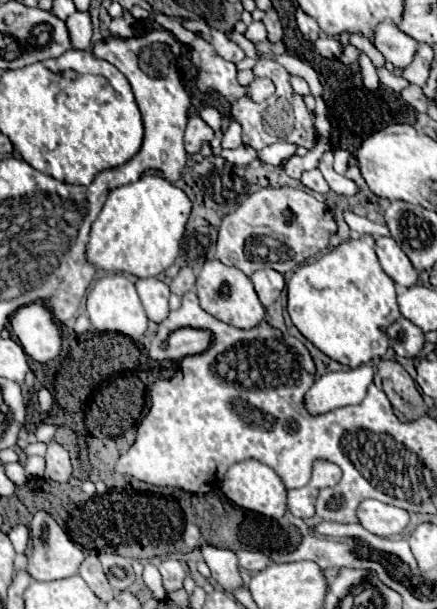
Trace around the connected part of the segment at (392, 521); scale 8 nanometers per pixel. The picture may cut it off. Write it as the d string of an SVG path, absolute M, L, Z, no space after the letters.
M365 499L357 509L357 517L367 531L379 537L393 537L403 533L411 519L409 511L401 507L389 507L377 499Z

